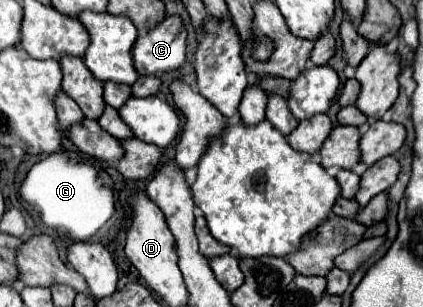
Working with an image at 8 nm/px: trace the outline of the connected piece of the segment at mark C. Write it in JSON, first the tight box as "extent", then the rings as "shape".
{"extent":[132,17,186,75],"shape":[[[166,17],[156,29],[140,33],[132,47],[138,75],[162,75],[186,61],[186,29],[180,17]]]}

